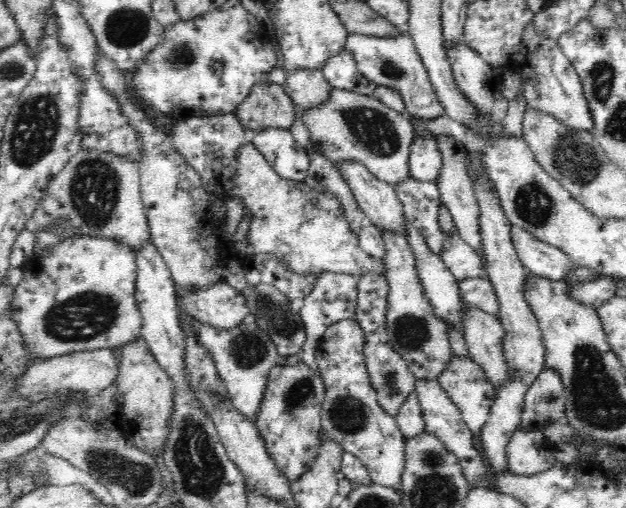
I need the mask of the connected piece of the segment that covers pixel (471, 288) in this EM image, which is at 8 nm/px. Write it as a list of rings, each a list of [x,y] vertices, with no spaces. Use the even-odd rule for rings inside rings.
[[[482,276],[459,281],[459,289],[462,300],[467,302],[472,308],[498,315],[500,305],[489,278]]]

